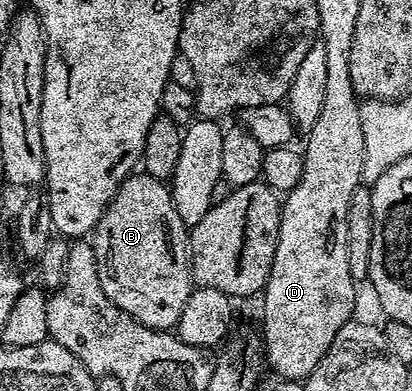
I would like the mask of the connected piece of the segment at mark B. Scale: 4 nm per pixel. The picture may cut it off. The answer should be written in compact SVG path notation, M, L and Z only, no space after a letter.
M146 174L128 176L115 191L93 233L97 278L105 298L145 326L174 329L193 287L188 239L188 225L177 214L170 187Z

